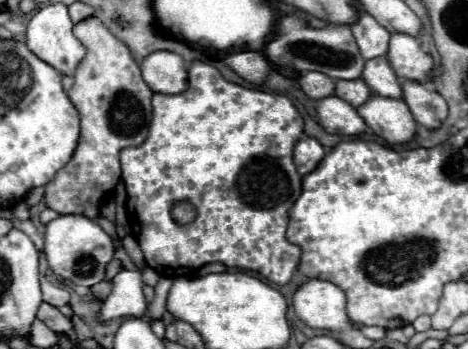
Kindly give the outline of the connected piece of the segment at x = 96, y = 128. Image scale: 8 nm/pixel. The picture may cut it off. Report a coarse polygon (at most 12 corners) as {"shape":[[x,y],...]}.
{"shape":[[99,18],[69,98],[81,138],[45,186],[59,214],[101,216],[121,150],[149,136],[153,92]]}

